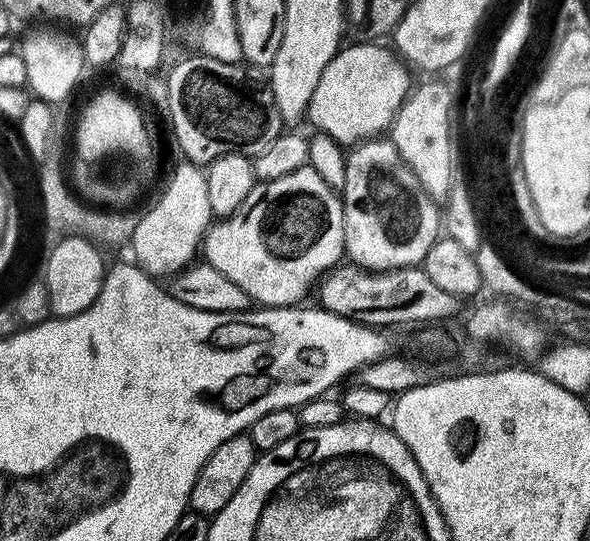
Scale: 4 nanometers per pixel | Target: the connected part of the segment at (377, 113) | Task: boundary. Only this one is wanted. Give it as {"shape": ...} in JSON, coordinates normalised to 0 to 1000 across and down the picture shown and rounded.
{"shape":[[[641,78],[607,79],[614,81],[588,79],[575,89],[563,115],[549,122],[549,137],[537,153],[520,200],[520,224],[525,222],[536,233],[534,238],[553,244],[580,270],[600,270],[608,262],[646,253],[663,235],[675,201],[692,177],[688,153],[695,140],[688,135],[690,120],[661,89],[646,89]]]}

